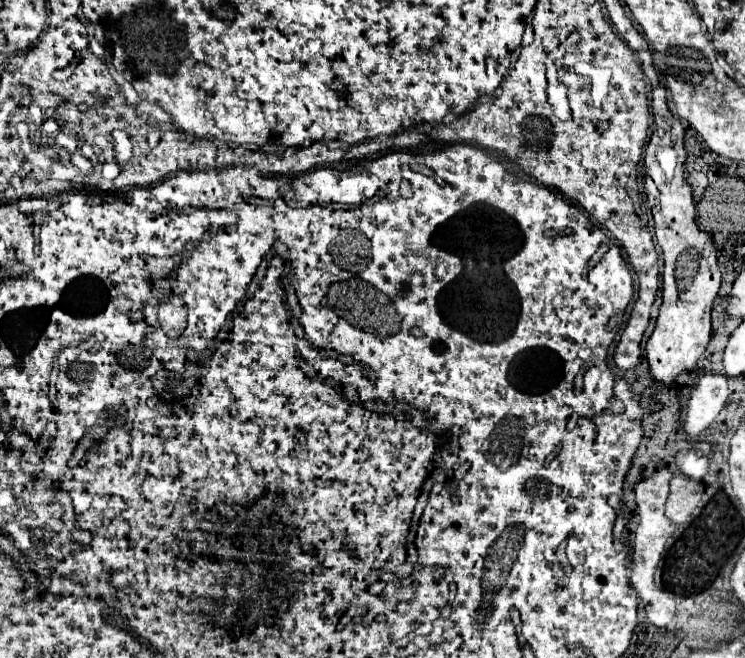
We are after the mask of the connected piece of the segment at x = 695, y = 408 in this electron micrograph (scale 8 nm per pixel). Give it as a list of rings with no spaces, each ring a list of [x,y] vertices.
[[[704,374],[688,400],[688,414],[684,420],[684,432],[692,438],[700,436],[720,414],[728,400],[728,378],[722,374]]]

